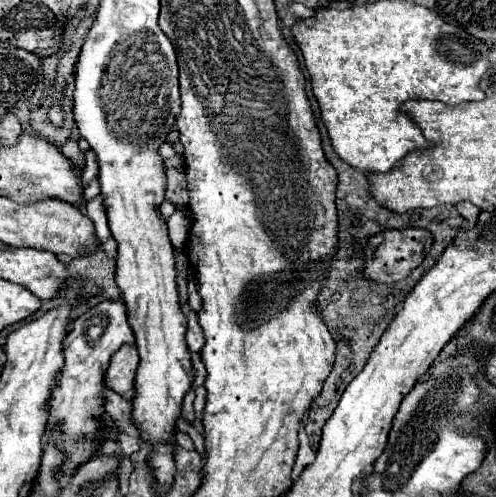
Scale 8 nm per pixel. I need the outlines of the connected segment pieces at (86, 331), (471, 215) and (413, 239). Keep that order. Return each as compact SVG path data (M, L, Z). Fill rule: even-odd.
M102 300L72 322L70 332L64 340L64 368L60 372L58 388L48 402L50 424L54 424L54 420L62 420L70 436L90 436L90 432L94 432L94 420L90 420L90 416L104 414L102 406L106 386L102 384L110 356L120 346L134 344L134 332L126 320L128 308L124 300Z
M460 202L460 204L456 204L456 210L462 214L462 218L466 220L468 228L472 228L472 226L476 224L480 210L478 210L474 204L470 204L470 202Z
M406 228L406 230L386 230L374 236L370 240L370 248L366 248L366 268L364 272L370 276L370 280L378 282L398 282L406 278L416 266L422 264L426 252L430 250L432 234L428 230L420 228Z

